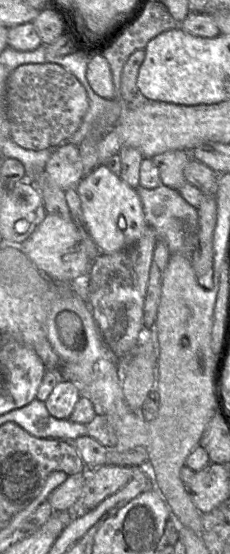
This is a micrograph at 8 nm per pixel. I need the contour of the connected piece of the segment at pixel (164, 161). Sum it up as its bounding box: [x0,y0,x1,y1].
[151,150,192,190]

